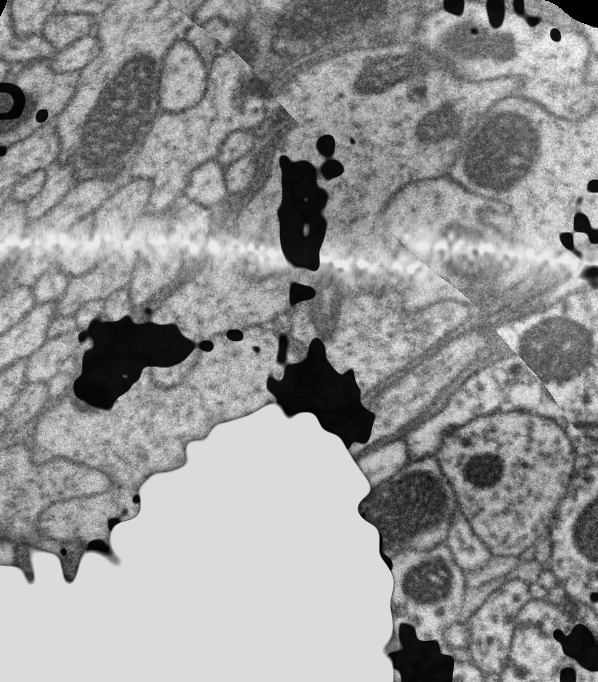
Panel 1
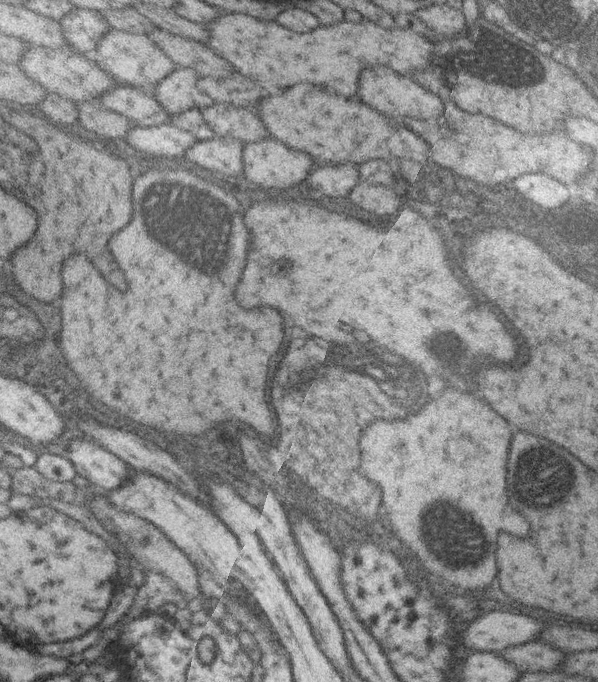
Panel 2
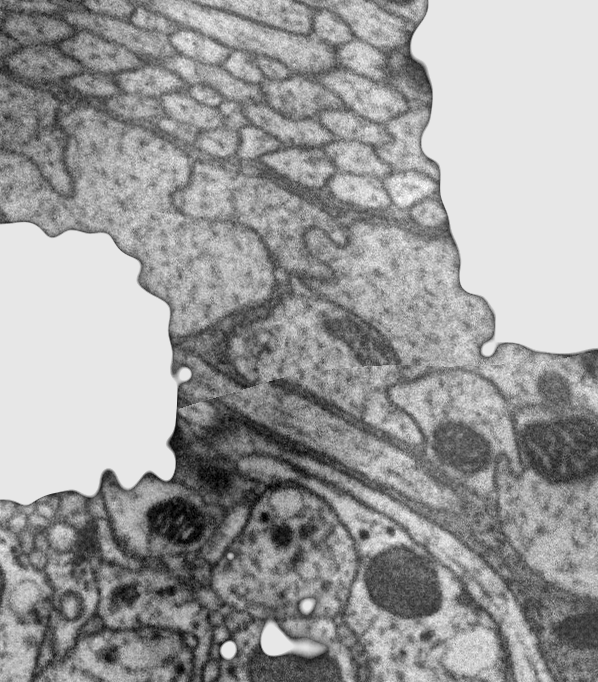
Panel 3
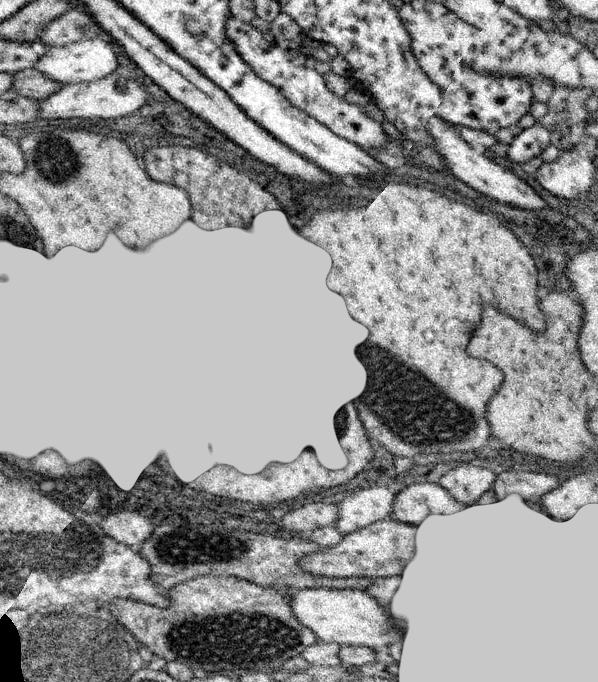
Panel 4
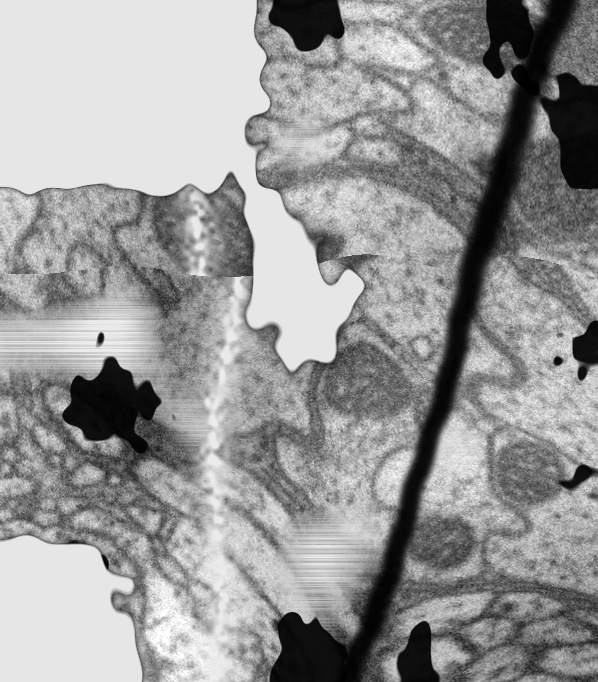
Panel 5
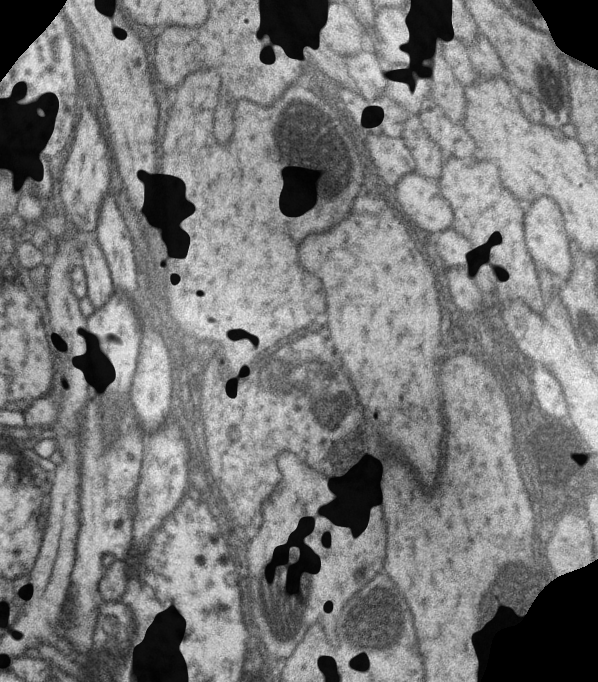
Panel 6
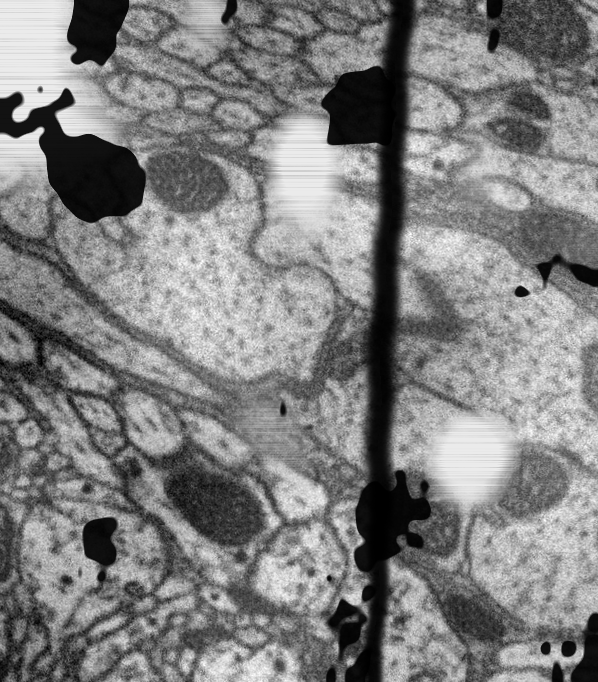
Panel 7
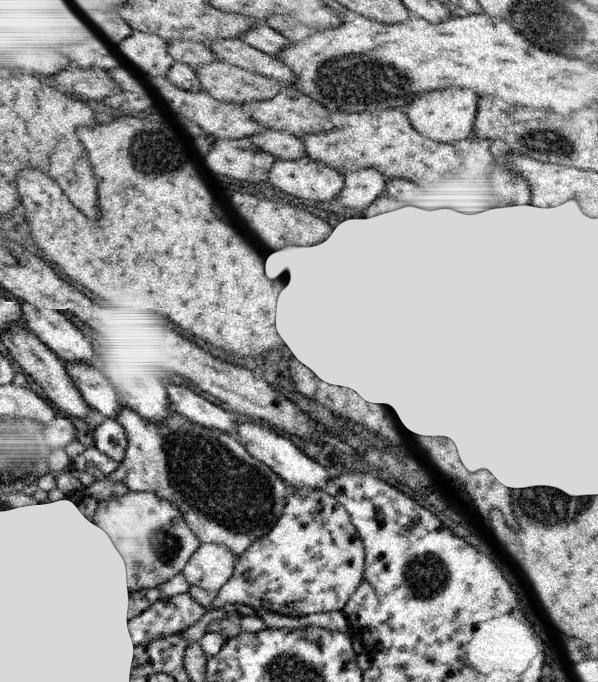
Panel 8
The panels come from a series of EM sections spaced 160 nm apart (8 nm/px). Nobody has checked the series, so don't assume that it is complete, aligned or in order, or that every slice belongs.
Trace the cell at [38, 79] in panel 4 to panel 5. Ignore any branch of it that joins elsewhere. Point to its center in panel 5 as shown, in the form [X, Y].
[492, 633]

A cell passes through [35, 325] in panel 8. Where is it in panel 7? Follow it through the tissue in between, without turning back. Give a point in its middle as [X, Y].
[68, 368]

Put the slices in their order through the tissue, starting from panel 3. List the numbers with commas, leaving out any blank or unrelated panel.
3, 1, 8, 7, 6, 2, 5, 4

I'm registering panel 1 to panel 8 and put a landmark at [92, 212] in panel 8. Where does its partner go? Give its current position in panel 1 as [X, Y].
[127, 482]

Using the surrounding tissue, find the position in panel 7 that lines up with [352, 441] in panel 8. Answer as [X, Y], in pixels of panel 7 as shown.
[348, 452]

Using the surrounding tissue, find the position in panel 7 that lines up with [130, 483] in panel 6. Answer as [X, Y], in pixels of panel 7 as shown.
[289, 562]

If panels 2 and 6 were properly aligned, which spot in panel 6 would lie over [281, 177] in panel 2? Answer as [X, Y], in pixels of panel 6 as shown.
[411, 201]

